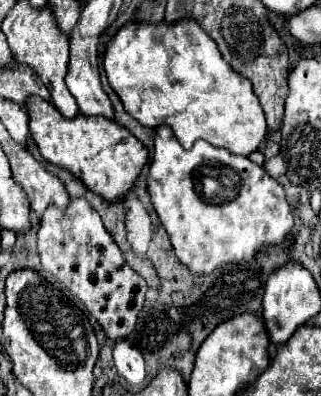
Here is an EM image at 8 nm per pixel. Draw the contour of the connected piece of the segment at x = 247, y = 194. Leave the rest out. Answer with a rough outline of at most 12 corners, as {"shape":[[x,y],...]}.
{"shape":[[155,130],[147,192],[193,274],[293,228],[263,166]]}

